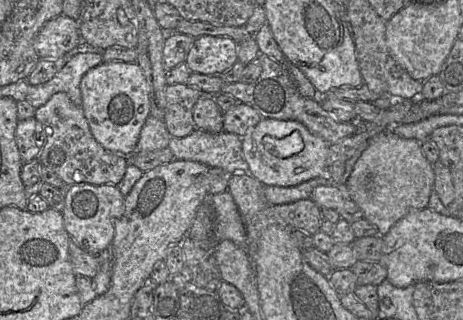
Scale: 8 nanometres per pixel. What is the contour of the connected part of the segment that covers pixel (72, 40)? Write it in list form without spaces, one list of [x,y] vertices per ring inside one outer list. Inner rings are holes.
[[[63,14],[49,20],[34,39],[39,59],[57,59],[82,43],[79,23]]]

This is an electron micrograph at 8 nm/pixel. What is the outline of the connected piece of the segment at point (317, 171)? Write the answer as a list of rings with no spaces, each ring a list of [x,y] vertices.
[[[262,118],[242,137],[242,152],[249,173],[266,186],[291,187],[322,176],[327,171],[330,144],[295,120]]]

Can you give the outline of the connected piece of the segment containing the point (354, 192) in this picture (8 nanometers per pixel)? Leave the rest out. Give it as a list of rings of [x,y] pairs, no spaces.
[[[386,129],[369,141],[368,147],[355,163],[350,176],[346,181],[345,193],[348,198],[352,199],[356,204],[358,204],[358,206],[362,209],[364,213],[364,218],[367,219],[371,224],[373,224],[377,228],[378,234],[384,236],[389,232],[389,230],[396,222],[398,222],[400,219],[406,216],[410,211],[427,208],[431,192],[433,191],[434,181],[435,181],[434,164],[430,163],[426,159],[422,150],[422,142],[414,138],[409,139],[402,138],[394,134],[392,130]]]

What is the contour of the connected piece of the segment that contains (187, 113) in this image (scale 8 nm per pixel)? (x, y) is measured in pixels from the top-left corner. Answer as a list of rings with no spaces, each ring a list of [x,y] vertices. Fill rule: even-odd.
[[[174,84],[174,85],[167,85],[165,88],[165,115],[164,115],[164,123],[166,126],[166,129],[168,130],[169,134],[172,137],[176,138],[182,138],[190,133],[192,133],[196,127],[193,120],[193,107],[197,100],[202,95],[212,95],[212,94],[205,94],[203,91],[193,88],[192,86],[188,84]]]

